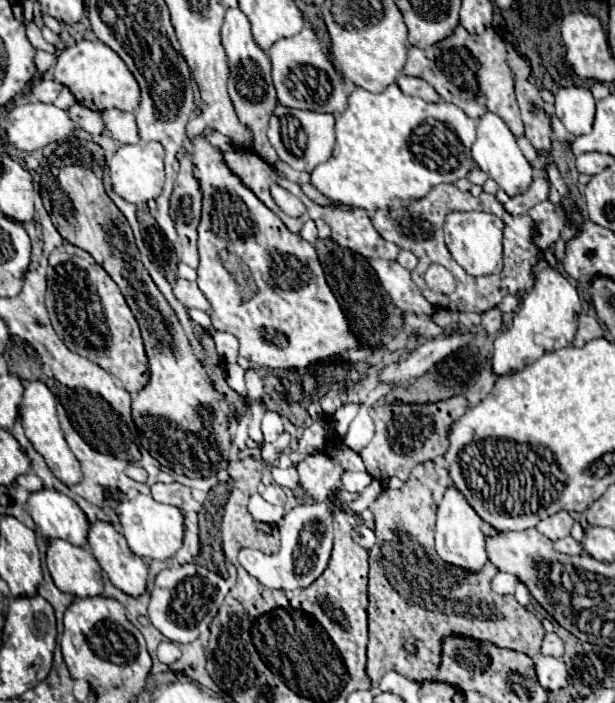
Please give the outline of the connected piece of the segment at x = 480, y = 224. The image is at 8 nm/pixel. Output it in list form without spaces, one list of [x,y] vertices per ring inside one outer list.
[[[454,211],[446,215],[444,221],[444,243],[452,259],[468,275],[494,275],[502,271],[502,229],[504,223],[500,217],[482,211]]]

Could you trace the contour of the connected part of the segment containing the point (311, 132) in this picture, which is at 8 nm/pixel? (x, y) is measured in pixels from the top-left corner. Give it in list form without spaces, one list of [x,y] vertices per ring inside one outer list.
[[[278,105],[274,115],[270,117],[268,139],[278,153],[278,159],[288,163],[298,171],[312,171],[316,165],[330,159],[334,147],[334,115],[330,113],[314,113],[308,109],[286,109]]]

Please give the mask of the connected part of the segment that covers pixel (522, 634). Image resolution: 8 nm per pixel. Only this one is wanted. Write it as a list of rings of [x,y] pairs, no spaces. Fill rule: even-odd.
[[[442,455],[414,467],[402,489],[386,489],[370,505],[378,537],[370,549],[368,583],[370,641],[366,675],[372,683],[380,683],[388,671],[398,671],[410,677],[410,681],[436,681],[442,661],[442,641],[450,635],[486,641],[528,657],[540,653],[544,639],[542,623],[536,615],[520,607],[512,595],[498,595],[490,589],[490,579],[498,573],[492,563],[486,563],[480,573],[466,573],[448,563],[444,565],[436,555],[436,509],[449,484],[448,462]],[[404,635],[416,637],[416,657],[402,649]]]

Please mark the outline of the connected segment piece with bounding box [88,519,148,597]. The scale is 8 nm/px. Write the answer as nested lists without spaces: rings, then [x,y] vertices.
[[[102,519],[90,523],[90,527],[88,527],[88,549],[96,557],[96,561],[100,563],[100,567],[108,575],[108,579],[118,589],[122,589],[124,593],[128,593],[132,597],[138,597],[138,595],[144,593],[146,581],[148,581],[148,565],[144,563],[142,557],[138,557],[136,553],[130,551],[124,535],[118,529],[114,529],[112,523],[102,521]]]

